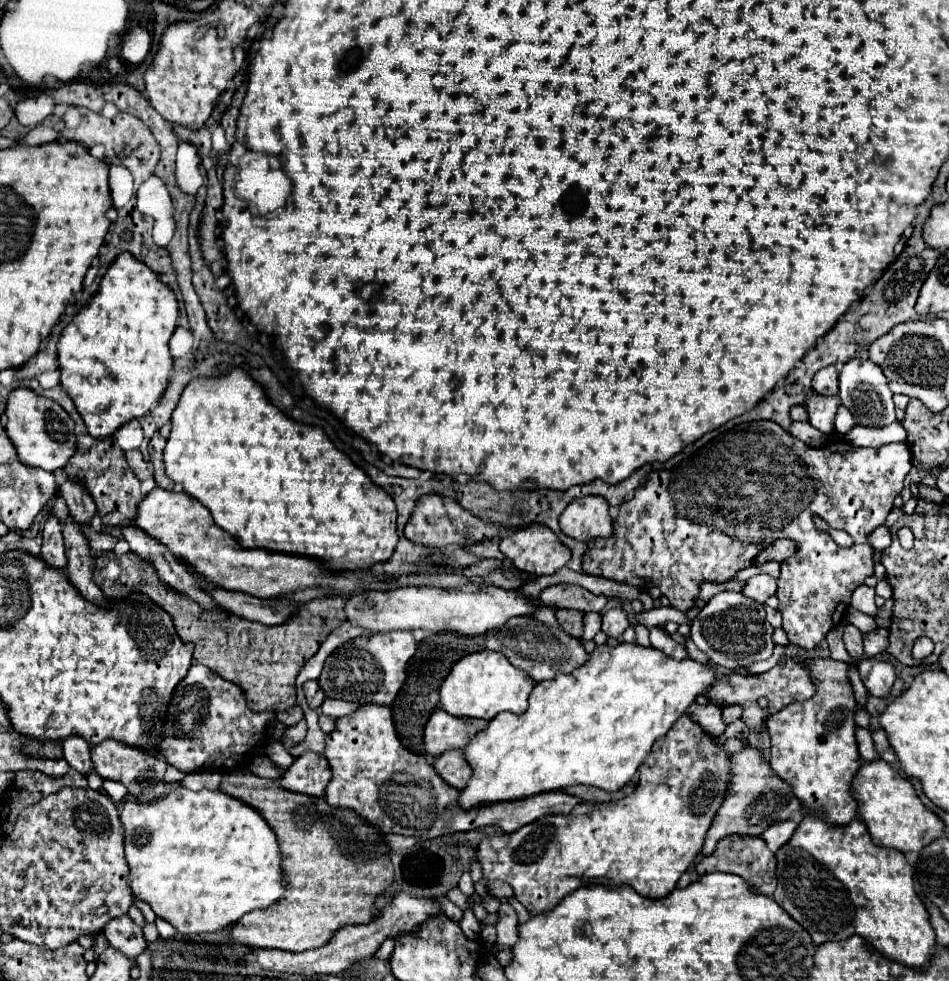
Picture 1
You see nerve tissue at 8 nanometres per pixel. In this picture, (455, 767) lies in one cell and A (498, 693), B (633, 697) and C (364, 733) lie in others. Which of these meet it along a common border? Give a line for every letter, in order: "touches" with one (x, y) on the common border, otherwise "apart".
A: apart
B: touches (468, 766)
C: touches (442, 777)

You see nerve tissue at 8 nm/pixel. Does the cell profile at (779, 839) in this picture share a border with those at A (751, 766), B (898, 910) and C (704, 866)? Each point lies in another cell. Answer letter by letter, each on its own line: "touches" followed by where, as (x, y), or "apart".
A: touches (777, 821)
B: touches (791, 837)
C: touches (767, 845)

